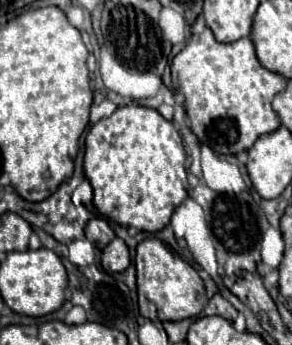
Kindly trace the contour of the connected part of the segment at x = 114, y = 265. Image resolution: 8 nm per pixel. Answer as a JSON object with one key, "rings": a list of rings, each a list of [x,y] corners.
{"rings":[[[121,238],[111,240],[101,254],[101,266],[105,272],[123,272],[129,266],[129,250]]]}

